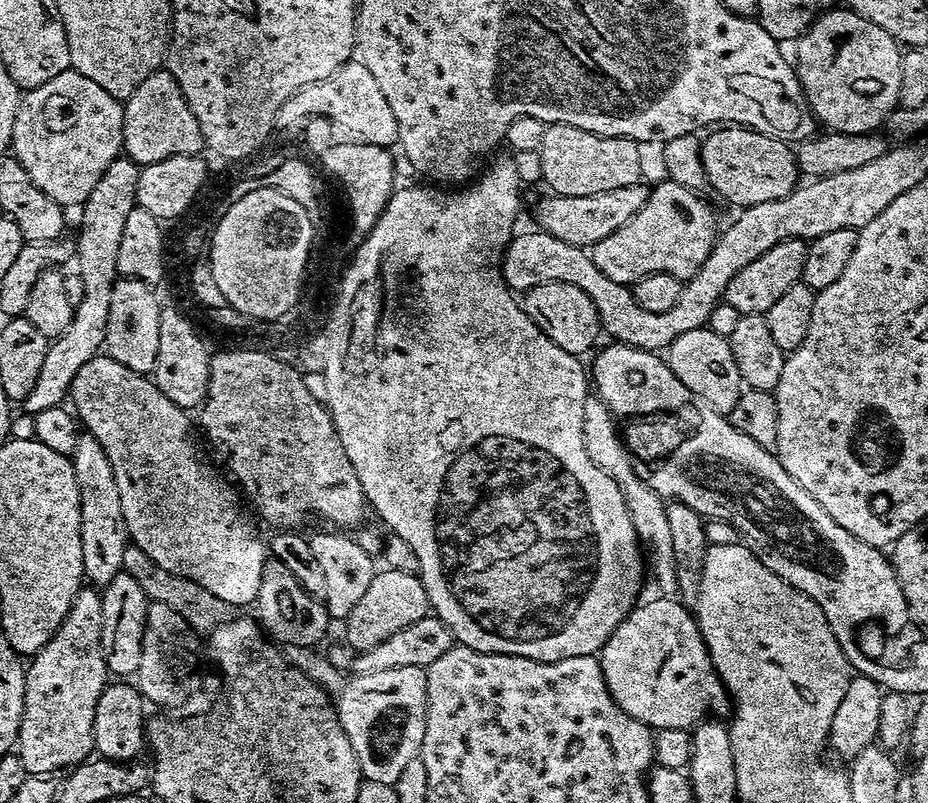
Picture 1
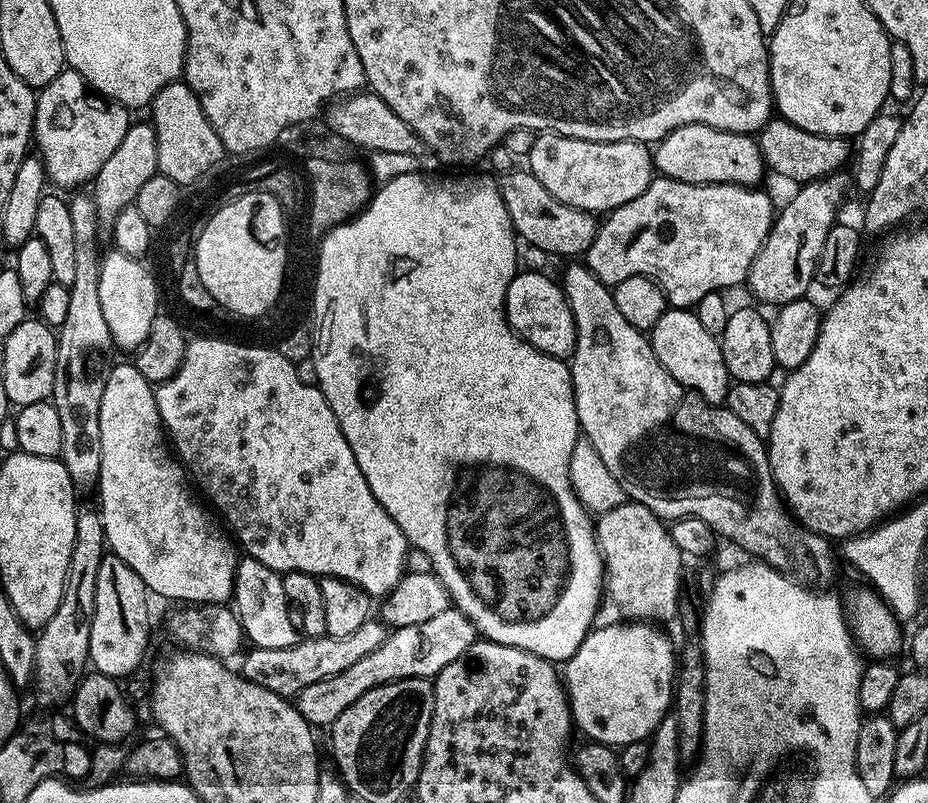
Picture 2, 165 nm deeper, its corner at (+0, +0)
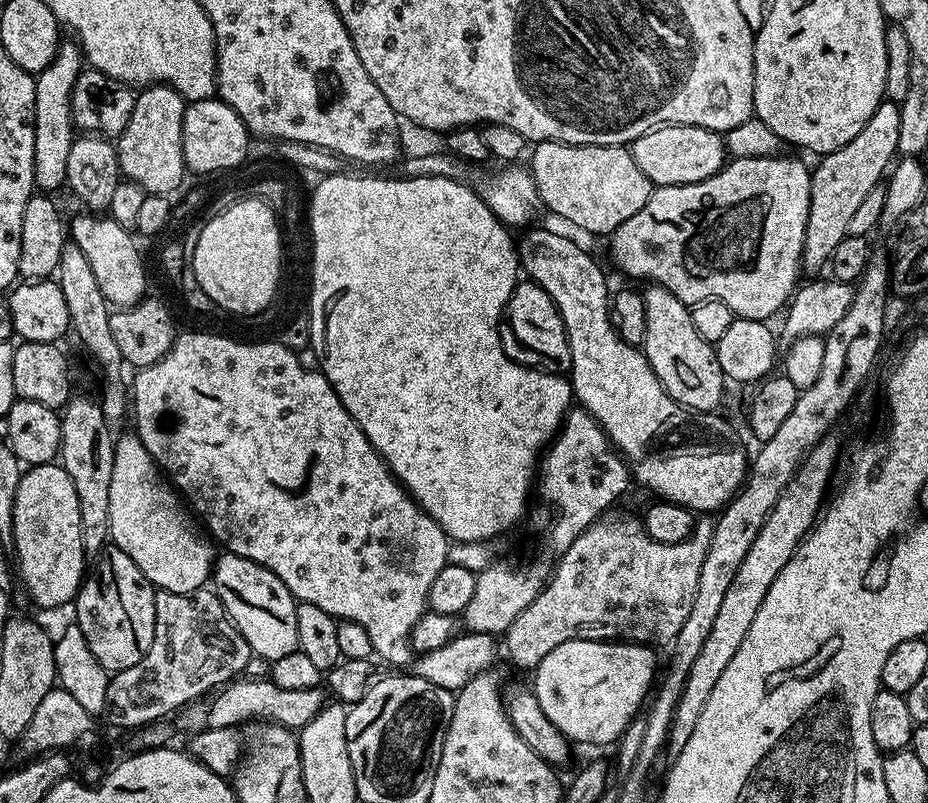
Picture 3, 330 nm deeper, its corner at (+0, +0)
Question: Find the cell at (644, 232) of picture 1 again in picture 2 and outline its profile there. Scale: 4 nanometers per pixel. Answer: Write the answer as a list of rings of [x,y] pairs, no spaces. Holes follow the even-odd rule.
[[[667,178],[653,179],[652,184],[634,202],[626,202],[626,206],[618,206],[613,212],[607,213],[608,220],[599,225],[596,237],[586,253],[586,263],[588,268],[596,275],[603,284],[615,286],[618,282],[626,282],[626,278],[635,276],[651,276],[658,278],[658,283],[664,290],[664,295],[668,297],[669,305],[673,308],[691,309],[699,300],[706,298],[706,294],[711,292],[724,292],[728,288],[736,288],[743,285],[748,279],[754,258],[762,250],[766,238],[772,229],[772,222],[777,215],[777,205],[772,205],[772,200],[761,189],[756,186],[745,186],[742,184],[687,184],[681,180],[669,180]]]

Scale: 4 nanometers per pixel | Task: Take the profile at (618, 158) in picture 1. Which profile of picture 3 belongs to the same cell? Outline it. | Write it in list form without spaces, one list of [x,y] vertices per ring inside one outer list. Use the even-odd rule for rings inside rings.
[[[541,140],[533,148],[536,149],[532,152],[530,173],[536,183],[541,205],[584,232],[593,232],[604,238],[611,237],[618,226],[626,222],[626,218],[634,218],[634,214],[646,206],[654,191],[650,178],[642,174],[642,166],[638,166],[631,151],[619,144],[563,144],[557,140]]]

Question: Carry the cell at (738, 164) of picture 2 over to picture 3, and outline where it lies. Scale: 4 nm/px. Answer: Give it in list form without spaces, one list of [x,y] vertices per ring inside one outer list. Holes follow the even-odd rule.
[[[666,124],[642,134],[630,145],[632,157],[653,186],[697,184],[718,174],[726,163],[725,137],[697,124]]]

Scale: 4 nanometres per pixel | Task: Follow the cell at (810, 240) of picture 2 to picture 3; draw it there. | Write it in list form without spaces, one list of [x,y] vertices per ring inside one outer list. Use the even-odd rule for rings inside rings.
[[[885,102],[878,110],[838,150],[819,157],[820,165],[811,169],[810,214],[806,222],[806,238],[802,268],[805,273],[816,272],[827,265],[834,254],[834,246],[848,236],[846,226],[850,217],[858,211],[858,206],[866,199],[866,194],[874,190],[876,184],[885,179],[890,165],[898,156],[898,126],[900,125],[900,106],[896,102]]]

